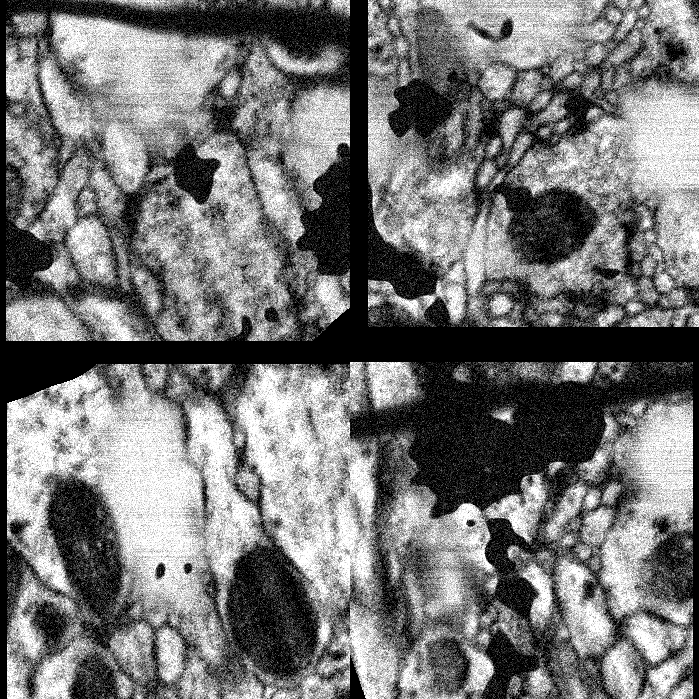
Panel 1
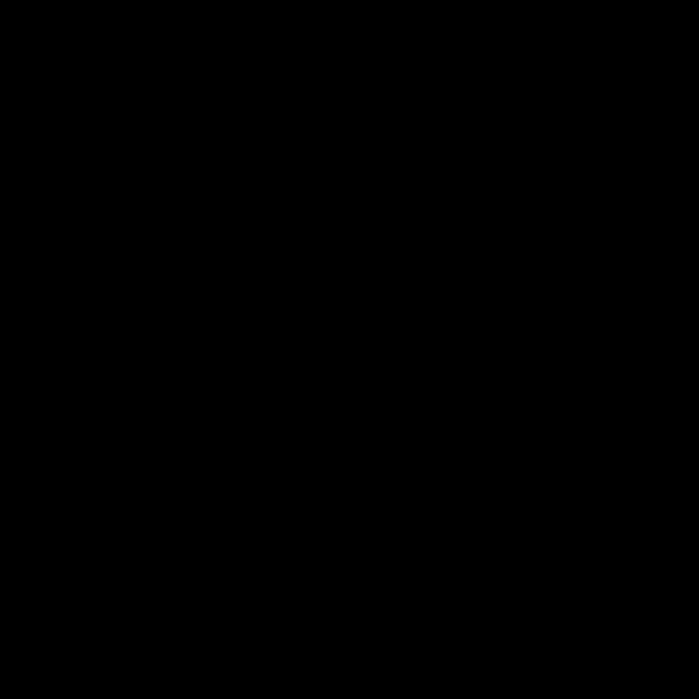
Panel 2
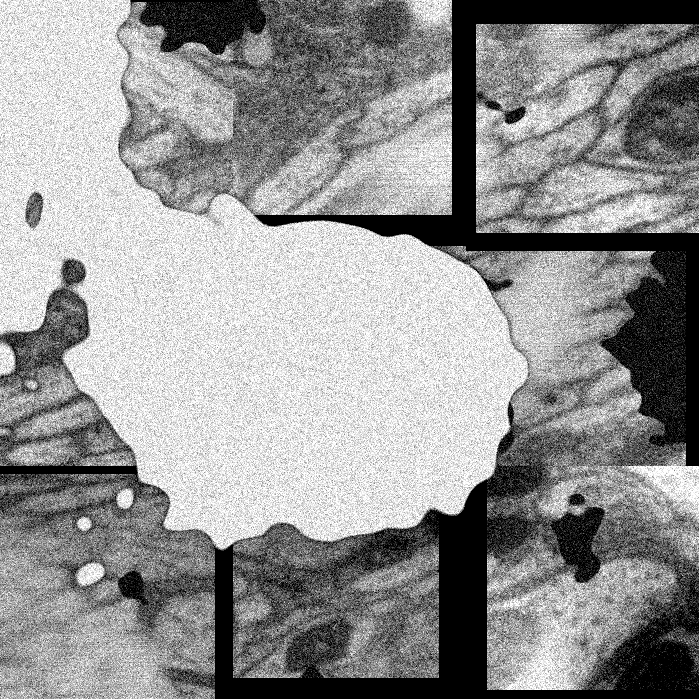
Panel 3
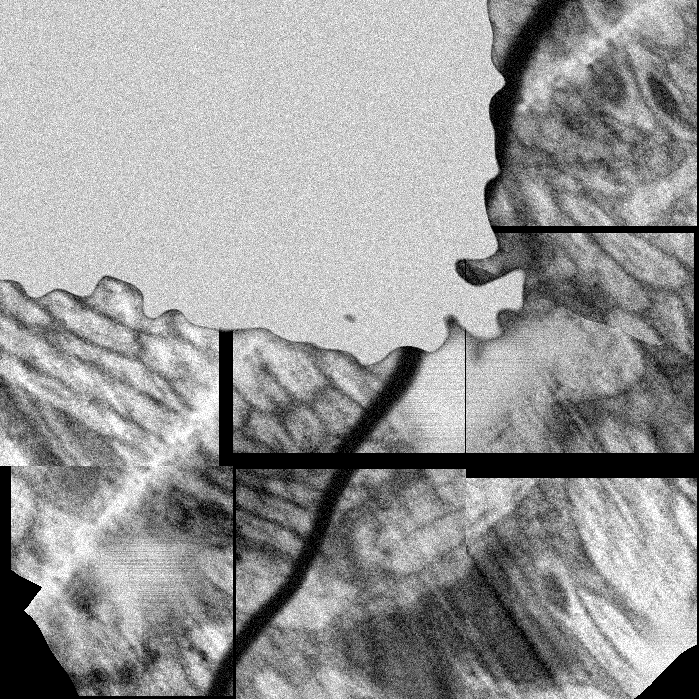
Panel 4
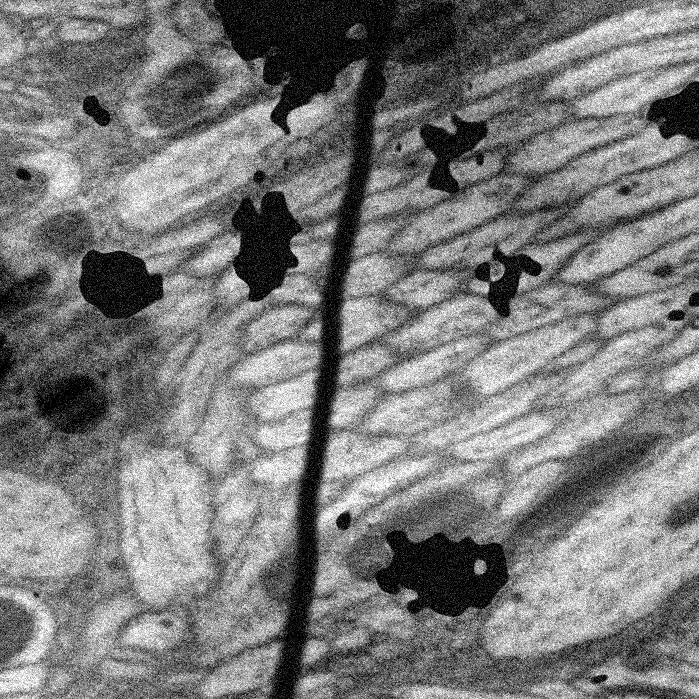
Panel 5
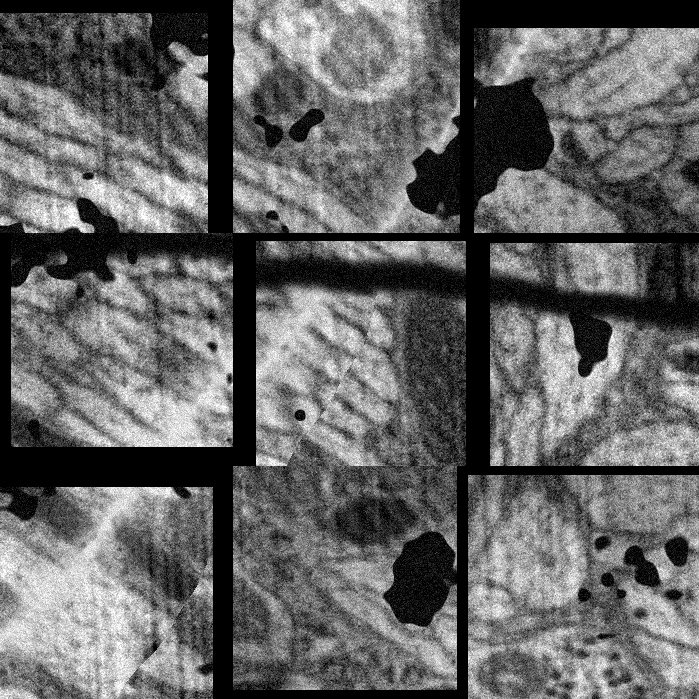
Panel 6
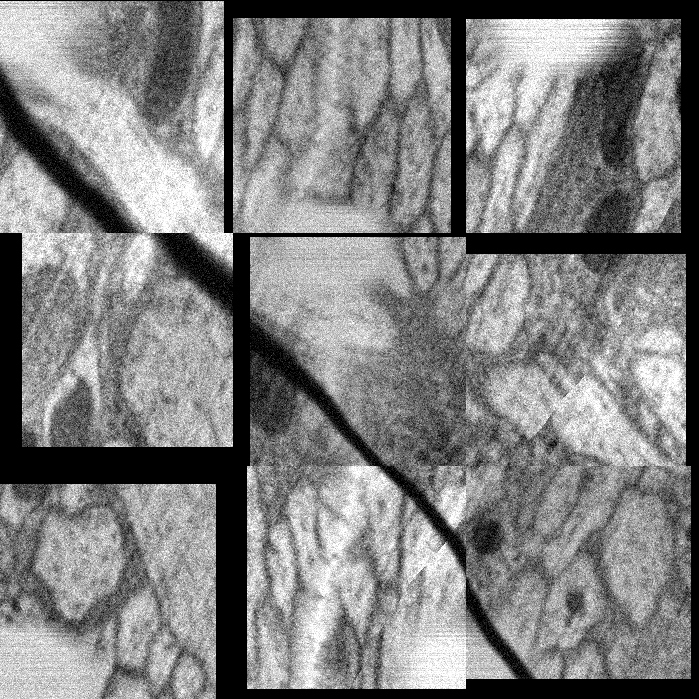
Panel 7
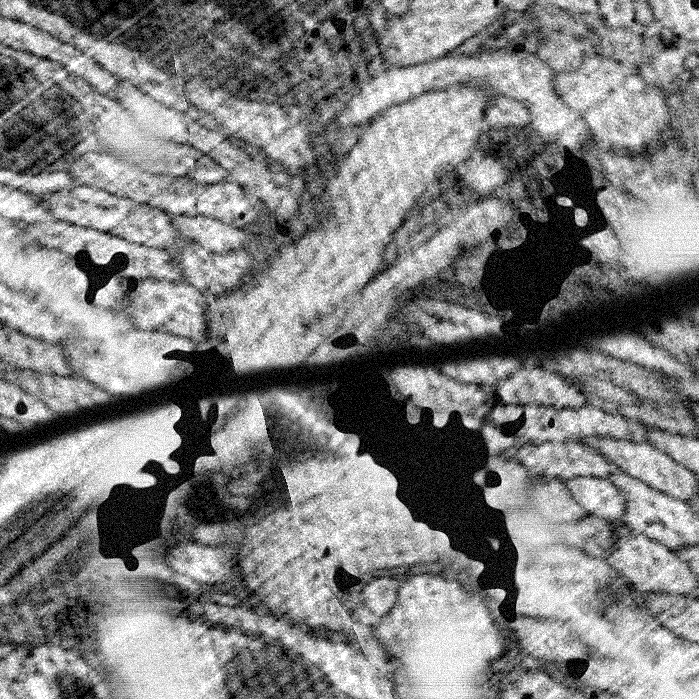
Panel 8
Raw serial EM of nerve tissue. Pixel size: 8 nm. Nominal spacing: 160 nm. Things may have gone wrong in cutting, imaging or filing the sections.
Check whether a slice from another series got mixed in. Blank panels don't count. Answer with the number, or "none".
1

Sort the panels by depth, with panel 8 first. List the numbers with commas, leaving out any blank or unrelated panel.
8, 7, 3, 6, 4, 5

